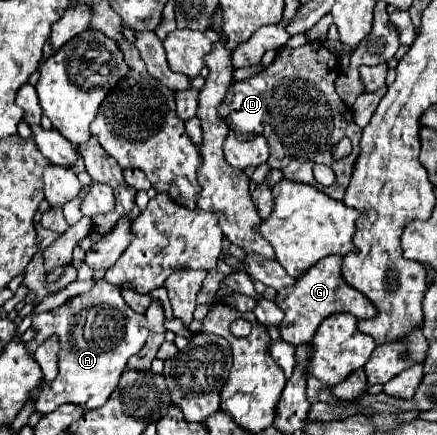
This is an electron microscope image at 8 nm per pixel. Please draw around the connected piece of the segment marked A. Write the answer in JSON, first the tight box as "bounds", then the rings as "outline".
{"bounds":[27,280,149,414],"outline":[[[97,280],[89,292],[71,298],[61,308],[35,316],[33,328],[37,328],[37,336],[27,344],[31,352],[53,334],[59,336],[63,346],[63,354],[59,354],[59,376],[55,382],[31,392],[35,408],[41,414],[49,414],[61,404],[79,404],[85,410],[103,406],[117,388],[127,360],[143,348],[149,336],[147,318],[131,310],[119,288],[105,280]]]}

